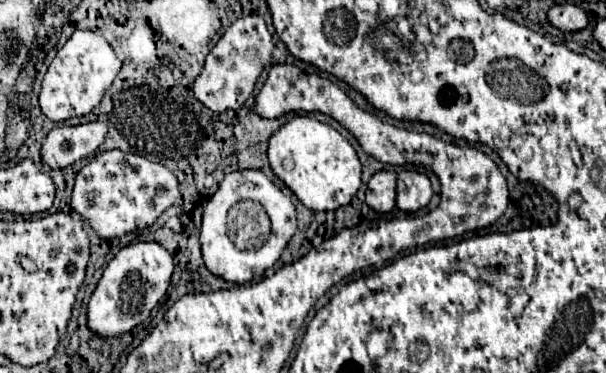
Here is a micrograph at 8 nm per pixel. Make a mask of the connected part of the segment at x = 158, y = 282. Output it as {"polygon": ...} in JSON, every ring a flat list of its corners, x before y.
{"polygon":[[137,242,121,248,105,268,87,306,87,322,99,336,119,336,145,322,157,302,165,296,175,262,173,254,159,242]]}

